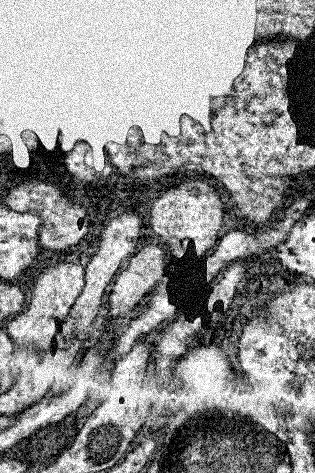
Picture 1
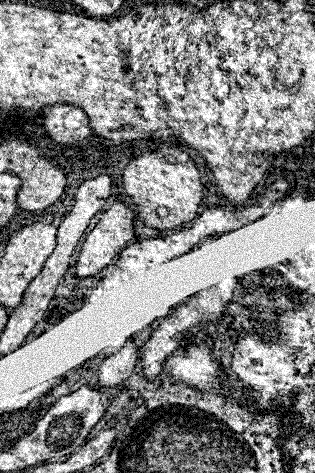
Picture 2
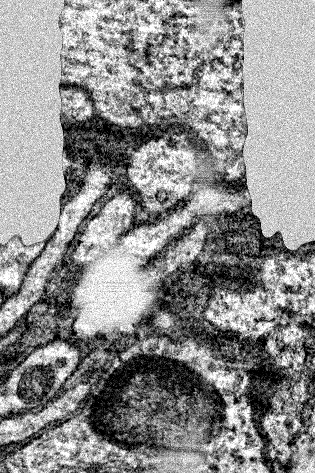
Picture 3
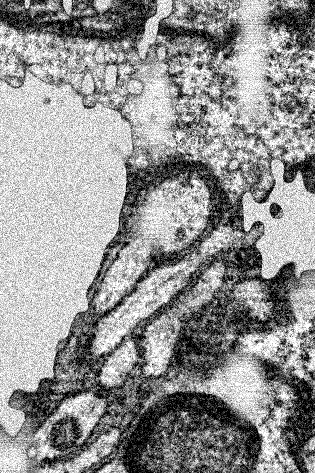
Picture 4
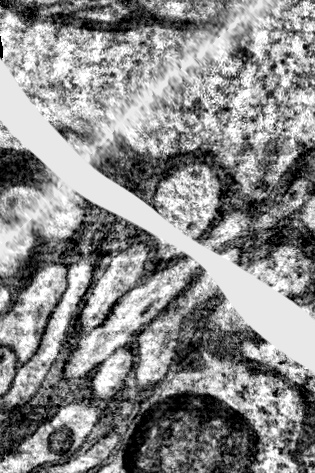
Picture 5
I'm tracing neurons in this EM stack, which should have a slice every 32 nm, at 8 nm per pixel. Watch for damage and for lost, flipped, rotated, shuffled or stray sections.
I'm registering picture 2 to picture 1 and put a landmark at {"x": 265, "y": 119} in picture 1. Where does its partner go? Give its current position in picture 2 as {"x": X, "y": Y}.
{"x": 240, "y": 80}

